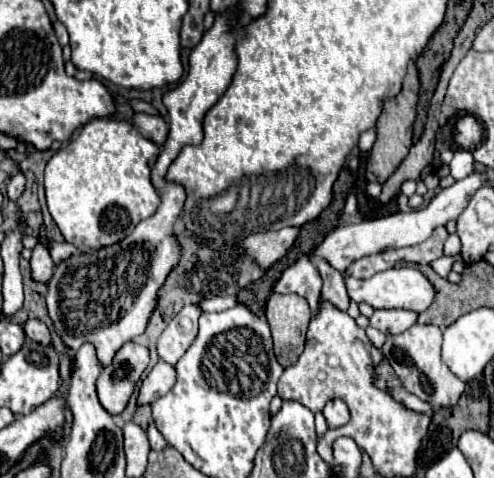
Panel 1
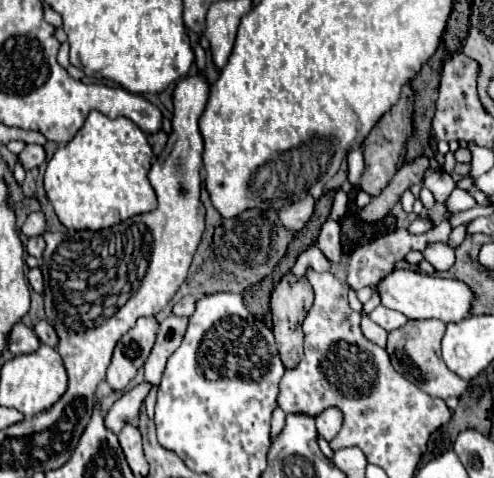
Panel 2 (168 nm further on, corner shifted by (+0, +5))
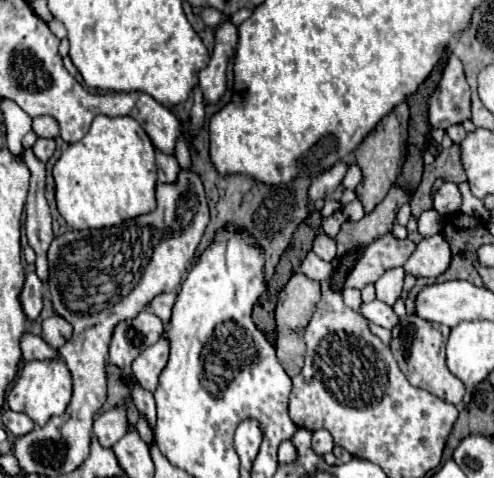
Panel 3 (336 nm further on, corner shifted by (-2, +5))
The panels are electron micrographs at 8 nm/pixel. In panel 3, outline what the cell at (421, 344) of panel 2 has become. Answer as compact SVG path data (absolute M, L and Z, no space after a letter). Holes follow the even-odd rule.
M416 314L402 318L392 328L390 350L392 350L392 354L394 354L394 358L396 358L398 366L400 366L400 370L408 378L408 382L412 386L418 386L418 388L428 390L430 394L438 396L444 402L460 404L462 402L462 396L466 392L464 390L464 384L454 374L448 372L446 360L440 356L440 348L442 348L442 332L440 332L440 328L434 322L424 320L424 318L416 316Z

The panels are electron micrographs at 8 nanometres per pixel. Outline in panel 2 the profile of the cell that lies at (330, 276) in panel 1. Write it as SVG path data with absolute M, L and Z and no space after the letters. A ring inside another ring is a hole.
M328 218L328 220L324 222L324 226L322 226L322 230L320 230L320 236L318 236L316 246L322 250L322 254L324 254L332 264L338 264L340 258L342 258L340 224Z

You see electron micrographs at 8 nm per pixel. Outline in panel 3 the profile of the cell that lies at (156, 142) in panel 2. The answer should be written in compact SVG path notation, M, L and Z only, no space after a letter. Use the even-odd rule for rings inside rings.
M156 150L156 166L158 166L158 182L166 182L166 184L174 184L178 178L178 162L174 156L162 154L160 150Z

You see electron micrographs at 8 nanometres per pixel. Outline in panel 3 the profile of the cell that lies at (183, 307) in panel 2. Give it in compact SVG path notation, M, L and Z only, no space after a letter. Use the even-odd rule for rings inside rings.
M168 292L168 294L160 294L156 298L152 298L152 302L146 306L148 312L160 316L160 320L164 324L168 324L168 316L172 316L172 304L176 300L176 294L174 292Z

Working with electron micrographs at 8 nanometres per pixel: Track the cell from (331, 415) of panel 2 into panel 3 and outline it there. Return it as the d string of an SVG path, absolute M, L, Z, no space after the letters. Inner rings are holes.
M328 430L312 432L312 450L318 456L324 456L326 452L332 452L332 448L334 448L334 442L332 442L332 436L330 436Z

